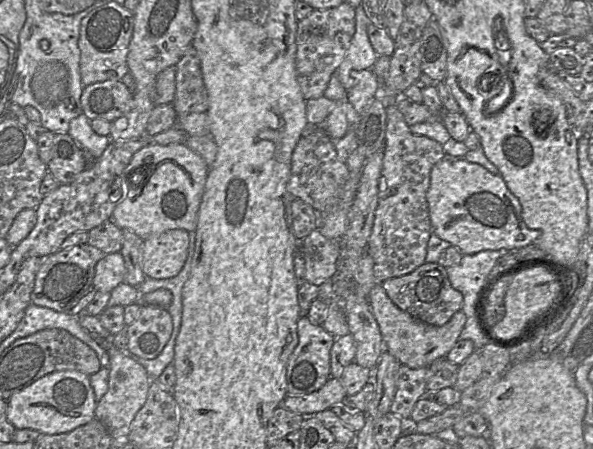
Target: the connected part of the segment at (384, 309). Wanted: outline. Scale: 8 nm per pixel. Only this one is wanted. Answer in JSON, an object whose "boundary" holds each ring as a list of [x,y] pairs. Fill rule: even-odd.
{"boundary":[[[381,283],[376,284],[368,295],[371,311],[379,325],[384,342],[384,349],[389,351],[401,364],[417,369],[430,365],[438,358],[446,357],[458,341],[466,323],[463,311],[457,311],[442,326],[430,325],[412,317],[397,307],[388,297]]]}

